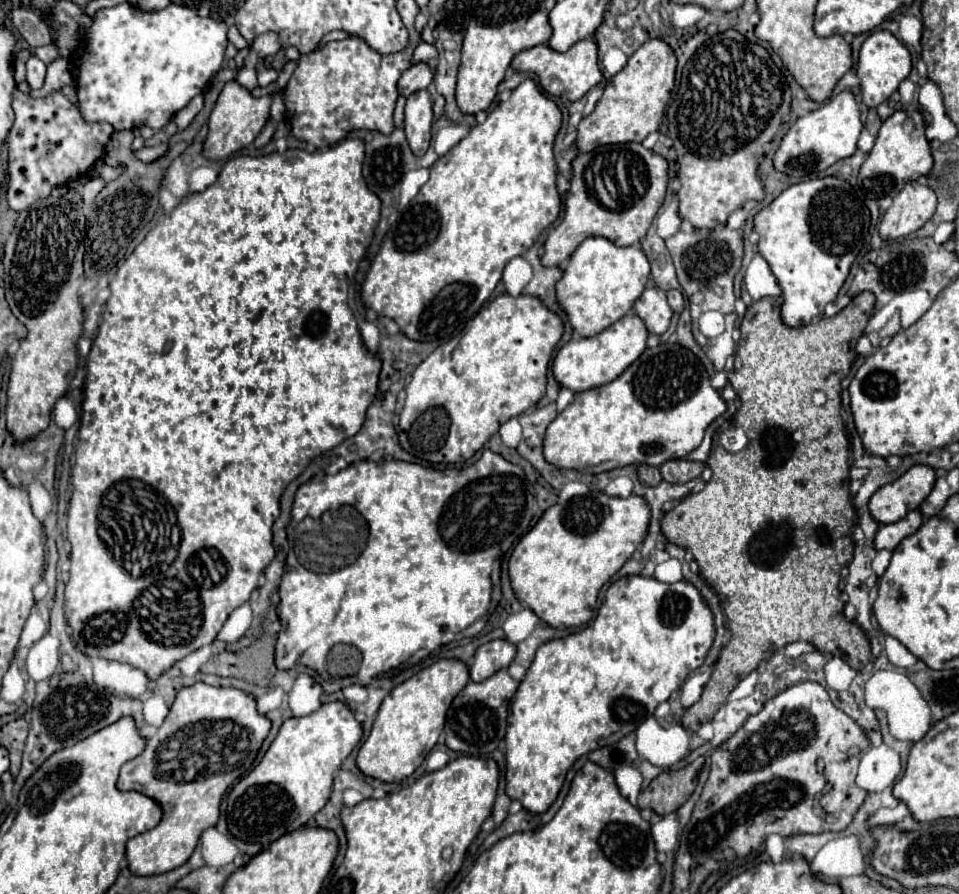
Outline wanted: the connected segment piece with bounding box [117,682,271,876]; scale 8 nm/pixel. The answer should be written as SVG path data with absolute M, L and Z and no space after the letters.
M195 682L193 686L181 688L169 710L169 716L165 718L157 734L147 740L147 748L143 750L143 754L123 764L117 782L119 790L137 790L155 798L163 806L161 824L127 842L127 860L133 874L151 876L179 868L193 854L203 830L217 824L219 806L225 790L237 778L251 770L257 752L271 730L271 720L259 714L255 706L255 698L239 688L217 688L205 682Z

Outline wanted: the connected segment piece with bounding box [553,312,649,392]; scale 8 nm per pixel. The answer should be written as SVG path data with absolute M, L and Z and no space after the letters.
M629 312L621 320L617 320L613 326L605 328L603 332L591 336L591 338L573 338L569 340L555 356L553 360L553 374L557 382L573 392L583 392L587 388L603 386L611 380L615 380L627 366L631 366L647 348L647 326L645 322Z

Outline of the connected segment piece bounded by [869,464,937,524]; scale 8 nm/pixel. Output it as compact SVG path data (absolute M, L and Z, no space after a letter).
M925 464L911 466L897 480L881 486L869 502L869 510L879 524L891 524L907 516L907 512L919 508L919 504L931 494L935 486L935 468Z

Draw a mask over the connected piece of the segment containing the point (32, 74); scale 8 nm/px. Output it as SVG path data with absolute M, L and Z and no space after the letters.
M31 56L27 60L27 82L33 90L39 90L43 86L43 80L45 80L45 70L47 66L37 58L37 56Z

